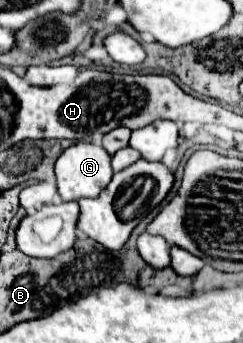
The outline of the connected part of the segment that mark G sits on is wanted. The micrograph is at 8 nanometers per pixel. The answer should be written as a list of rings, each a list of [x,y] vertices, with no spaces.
[[[77,142],[69,146],[55,164],[57,176],[57,190],[63,200],[79,200],[79,198],[97,198],[97,194],[109,184],[113,170],[111,170],[111,156],[103,146],[91,142]]]

